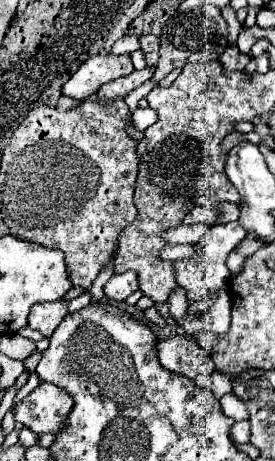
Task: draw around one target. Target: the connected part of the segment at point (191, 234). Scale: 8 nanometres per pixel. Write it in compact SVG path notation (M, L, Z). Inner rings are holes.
M205 224L179 226L179 228L173 228L173 230L167 230L167 232L163 234L163 238L165 238L169 244L197 244L207 230L209 230L209 228L207 228Z

